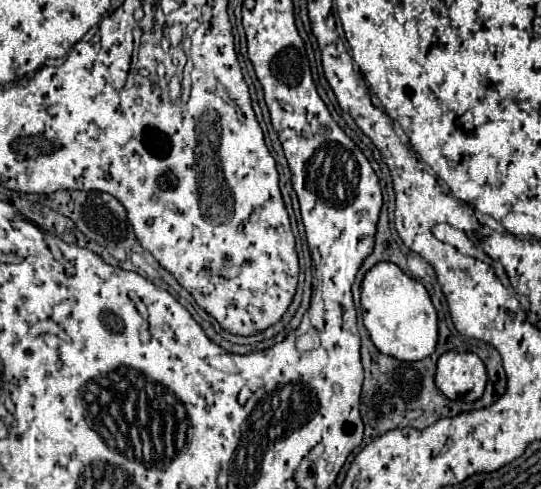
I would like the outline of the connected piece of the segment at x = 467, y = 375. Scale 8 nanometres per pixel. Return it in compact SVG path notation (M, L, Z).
M445 352L437 362L435 384L449 400L479 400L487 386L485 364L471 352Z

